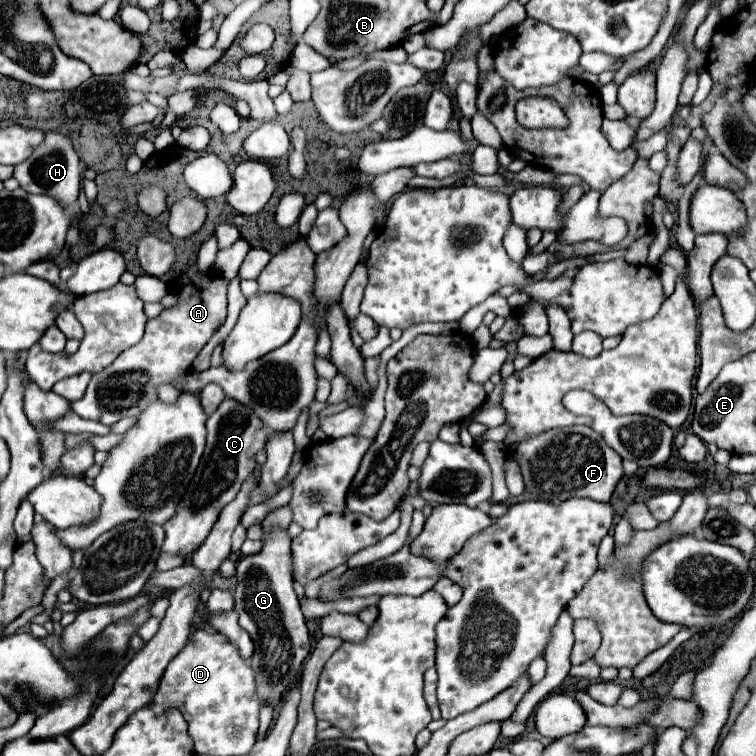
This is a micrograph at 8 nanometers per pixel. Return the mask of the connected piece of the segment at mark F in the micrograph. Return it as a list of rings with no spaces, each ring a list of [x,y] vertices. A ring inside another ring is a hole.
[[[567,426],[559,430],[547,430],[539,436],[527,438],[517,446],[521,460],[521,474],[525,488],[541,500],[563,502],[569,498],[591,498],[597,502],[609,502],[617,482],[623,476],[621,458],[613,452],[603,438],[589,426]]]

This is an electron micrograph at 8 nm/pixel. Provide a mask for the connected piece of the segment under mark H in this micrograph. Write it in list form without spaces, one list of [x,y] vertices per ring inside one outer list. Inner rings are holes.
[[[55,130],[45,132],[43,144],[37,146],[33,156],[29,156],[29,160],[23,160],[21,164],[15,166],[15,178],[19,180],[25,192],[55,196],[63,206],[67,206],[69,202],[75,202],[81,186],[81,160],[73,146],[73,140],[67,134],[61,134]]]

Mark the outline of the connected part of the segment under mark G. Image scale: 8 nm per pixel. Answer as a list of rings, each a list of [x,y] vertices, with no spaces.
[[[273,528],[265,538],[261,552],[239,560],[237,588],[233,592],[239,624],[251,634],[255,642],[255,654],[251,658],[251,666],[255,670],[259,698],[261,702],[271,702],[271,704],[277,698],[281,698],[289,686],[293,686],[311,646],[305,618],[299,610],[299,600],[293,590],[289,546],[291,546],[291,538],[287,530]]]

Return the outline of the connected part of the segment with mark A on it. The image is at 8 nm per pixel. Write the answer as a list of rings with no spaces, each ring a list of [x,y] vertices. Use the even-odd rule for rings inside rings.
[[[195,266],[187,268],[179,276],[181,284],[191,284],[177,288],[179,302],[177,306],[163,310],[157,318],[147,322],[145,336],[139,344],[131,346],[105,370],[93,374],[87,392],[81,400],[71,402],[71,410],[87,420],[97,420],[101,424],[115,424],[127,416],[139,416],[149,402],[157,398],[155,388],[159,384],[169,384],[177,376],[183,376],[191,370],[191,362],[199,350],[215,334],[217,326],[225,320],[227,310],[227,284],[221,276],[211,274],[201,276]]]

